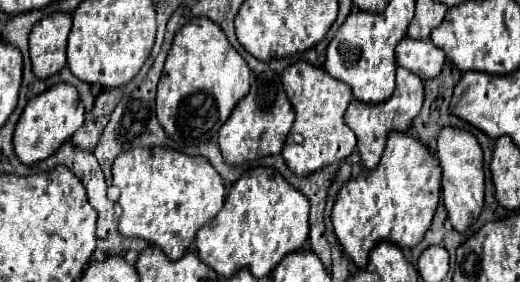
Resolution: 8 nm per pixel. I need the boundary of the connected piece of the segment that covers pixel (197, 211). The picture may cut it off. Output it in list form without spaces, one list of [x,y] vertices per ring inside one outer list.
[[[127,149],[113,161],[113,185],[119,187],[123,215],[119,231],[125,237],[141,237],[163,249],[169,259],[179,259],[191,245],[203,223],[211,221],[225,201],[225,185],[215,167],[201,155],[185,155],[175,149]]]

